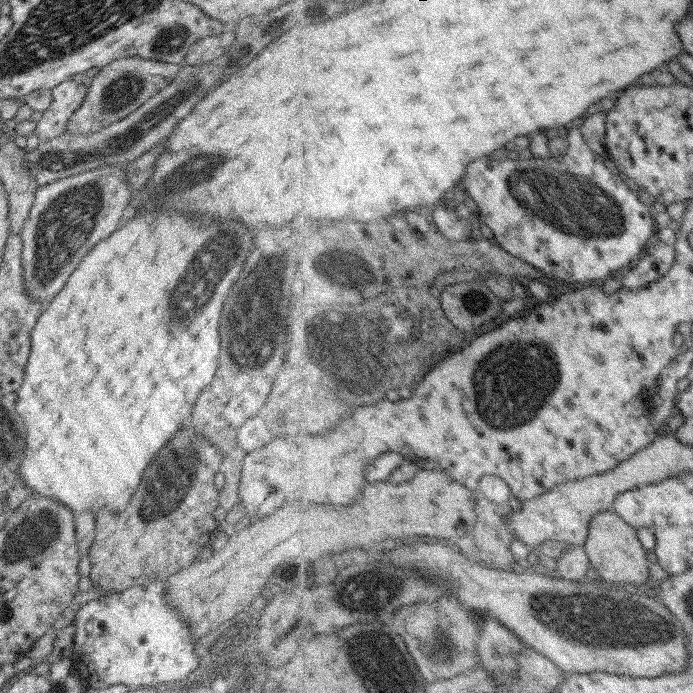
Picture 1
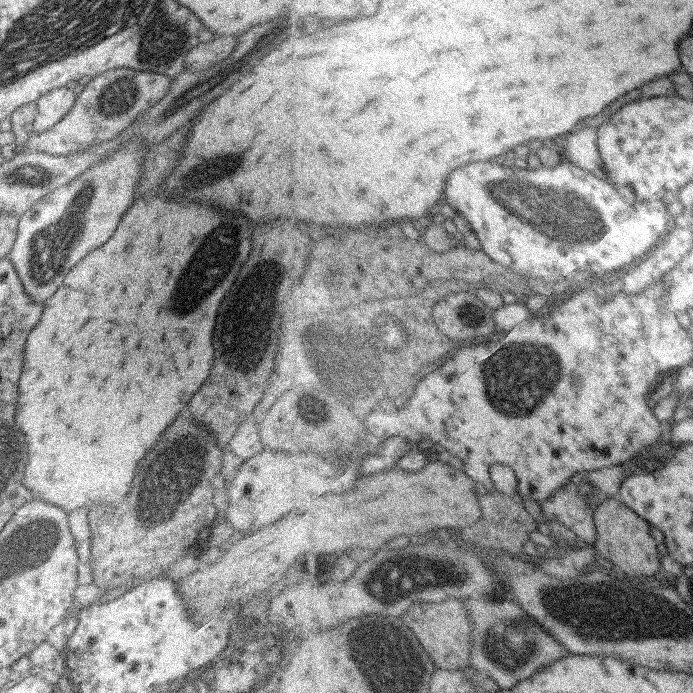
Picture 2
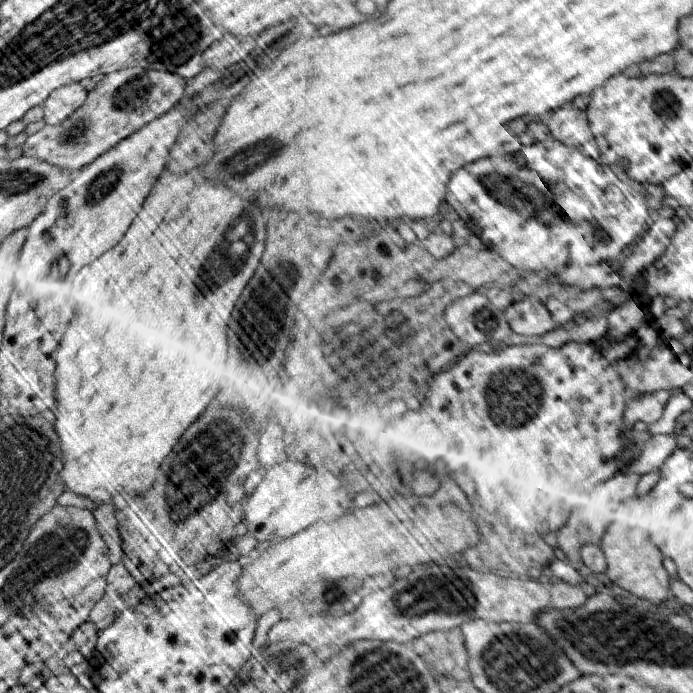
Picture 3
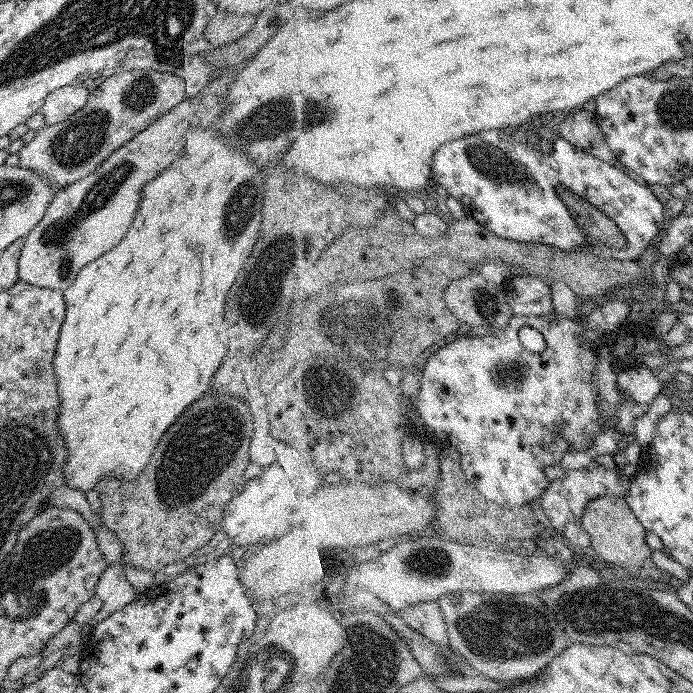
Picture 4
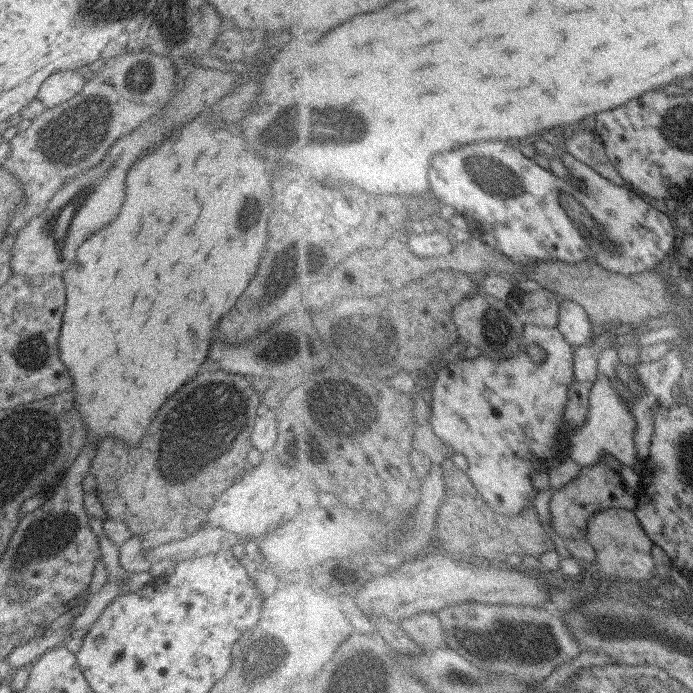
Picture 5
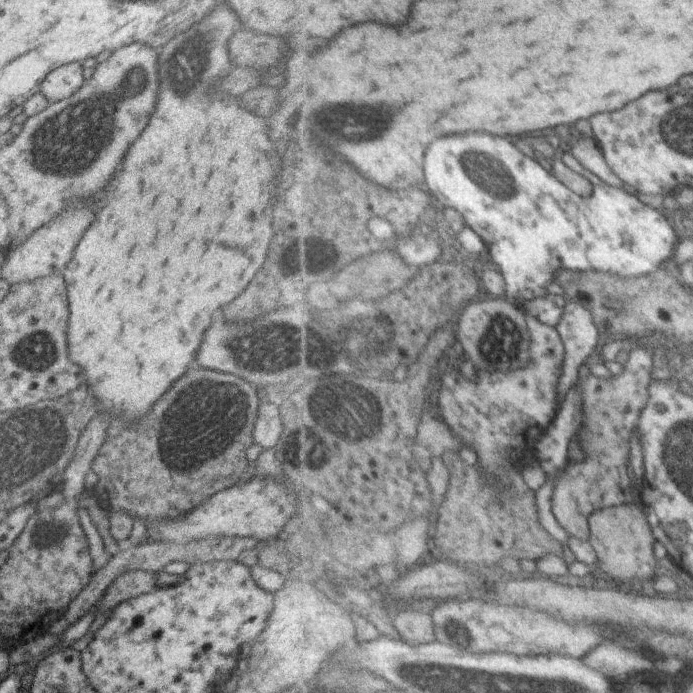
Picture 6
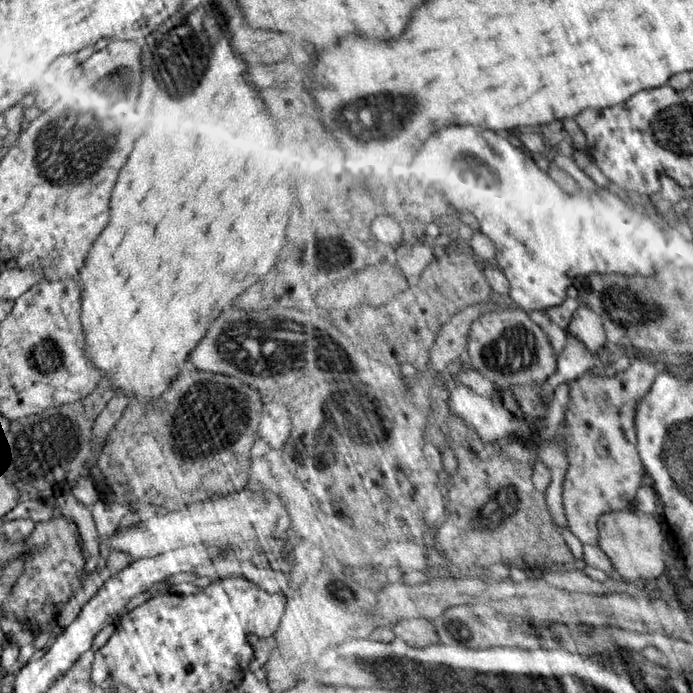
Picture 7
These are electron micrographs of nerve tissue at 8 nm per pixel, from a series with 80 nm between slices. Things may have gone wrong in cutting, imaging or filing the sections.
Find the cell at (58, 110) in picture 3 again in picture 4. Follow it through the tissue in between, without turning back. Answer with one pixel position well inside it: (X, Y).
(67, 101)

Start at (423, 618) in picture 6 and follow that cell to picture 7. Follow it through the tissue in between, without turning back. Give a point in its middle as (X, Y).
(422, 633)

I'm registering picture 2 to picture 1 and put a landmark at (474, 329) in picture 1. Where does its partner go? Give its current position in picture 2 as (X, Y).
(465, 339)

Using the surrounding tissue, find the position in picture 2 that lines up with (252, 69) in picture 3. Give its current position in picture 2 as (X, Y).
(241, 69)

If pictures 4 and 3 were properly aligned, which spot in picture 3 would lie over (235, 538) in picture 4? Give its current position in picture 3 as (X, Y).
(248, 539)

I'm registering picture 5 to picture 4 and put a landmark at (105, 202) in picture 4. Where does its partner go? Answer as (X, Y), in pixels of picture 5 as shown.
(102, 188)

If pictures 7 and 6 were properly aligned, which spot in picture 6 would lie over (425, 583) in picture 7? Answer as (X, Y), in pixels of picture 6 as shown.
(417, 581)

